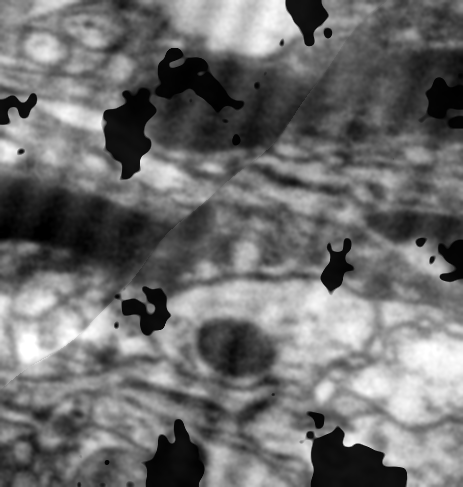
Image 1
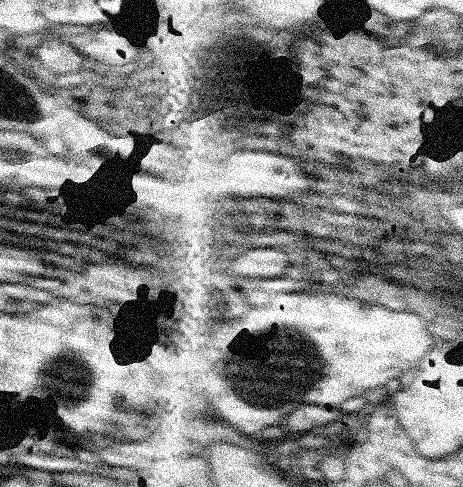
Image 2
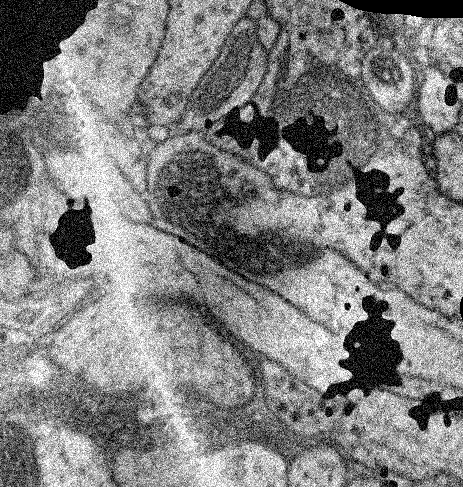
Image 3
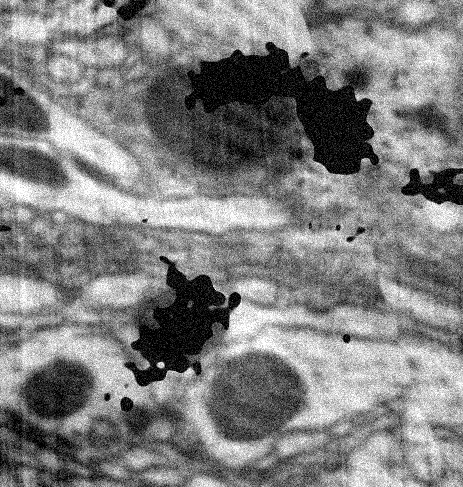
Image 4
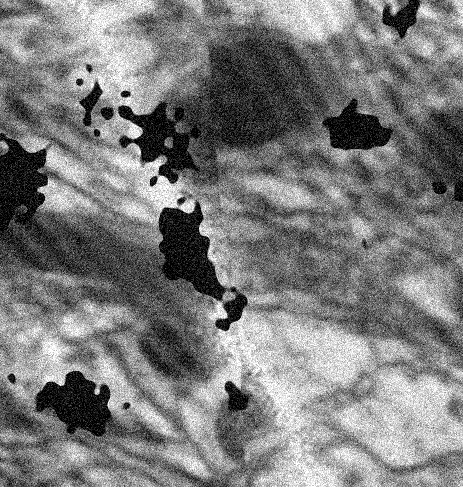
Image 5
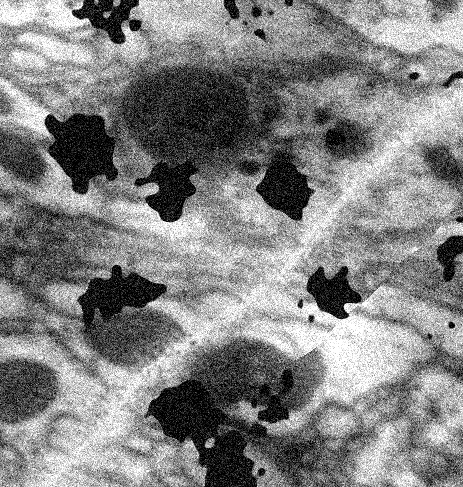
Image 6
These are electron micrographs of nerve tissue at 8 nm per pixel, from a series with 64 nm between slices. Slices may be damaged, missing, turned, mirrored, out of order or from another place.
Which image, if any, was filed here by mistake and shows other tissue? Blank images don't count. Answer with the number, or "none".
3

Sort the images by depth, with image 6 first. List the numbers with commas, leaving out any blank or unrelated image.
6, 4, 2, 5, 1

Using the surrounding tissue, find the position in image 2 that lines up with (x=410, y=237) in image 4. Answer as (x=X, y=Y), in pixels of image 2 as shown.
(x=445, y=246)

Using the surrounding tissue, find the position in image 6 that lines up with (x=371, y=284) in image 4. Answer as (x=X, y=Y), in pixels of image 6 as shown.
(x=357, y=279)

